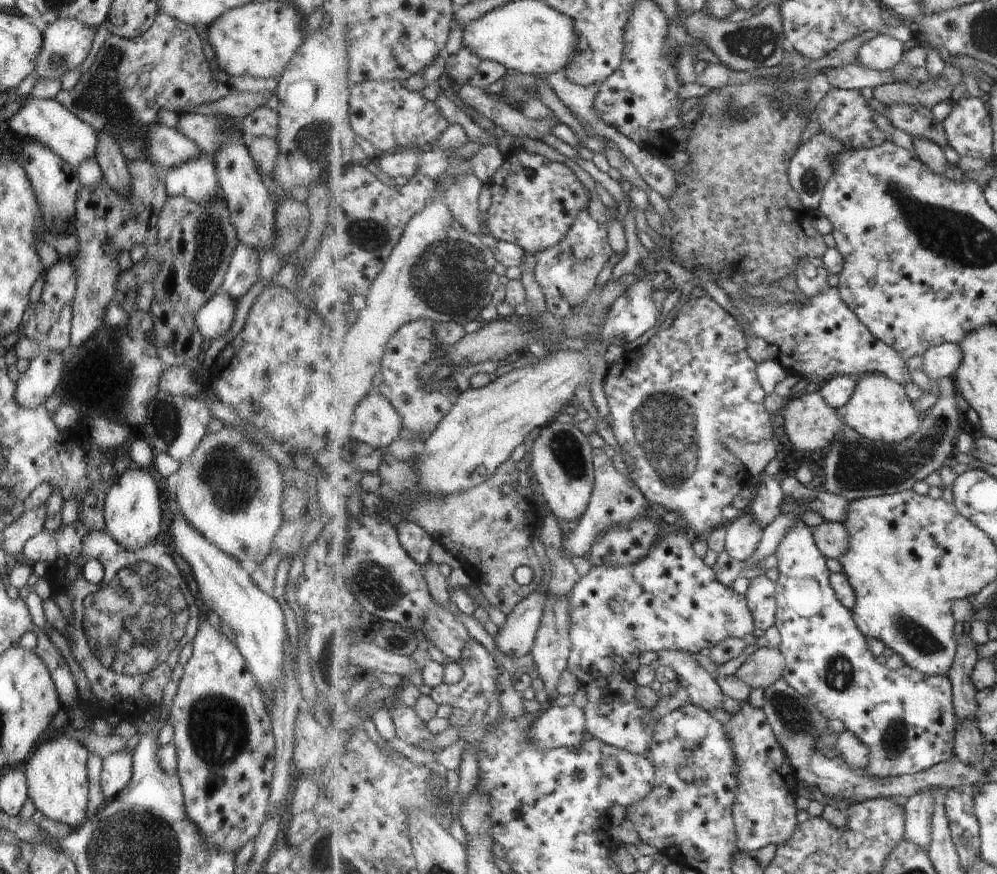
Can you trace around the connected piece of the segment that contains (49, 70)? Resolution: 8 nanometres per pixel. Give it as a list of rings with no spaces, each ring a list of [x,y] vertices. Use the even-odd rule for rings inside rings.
[[[64,18],[54,20],[42,31],[42,41],[40,42],[39,54],[33,67],[32,76],[59,81],[65,72],[73,69],[83,62],[89,48],[91,40],[97,27],[88,27],[85,23],[74,18]]]

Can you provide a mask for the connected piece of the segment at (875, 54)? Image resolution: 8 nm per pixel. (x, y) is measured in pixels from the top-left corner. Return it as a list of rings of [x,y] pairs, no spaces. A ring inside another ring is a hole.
[[[879,34],[860,48],[857,62],[878,71],[893,70],[905,60],[903,52],[907,47],[894,36]]]

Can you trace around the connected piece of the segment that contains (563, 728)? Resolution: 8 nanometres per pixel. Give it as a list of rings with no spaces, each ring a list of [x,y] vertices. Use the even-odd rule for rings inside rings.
[[[574,704],[570,707],[554,706],[538,714],[528,728],[528,737],[543,750],[582,745],[587,732],[586,714]]]

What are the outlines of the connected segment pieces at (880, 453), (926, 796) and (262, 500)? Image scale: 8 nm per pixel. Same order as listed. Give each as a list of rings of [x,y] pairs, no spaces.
[[[943,377],[939,379],[940,399],[929,412],[923,414],[922,421],[917,433],[909,438],[903,439],[900,443],[877,443],[874,440],[859,434],[854,428],[845,425],[836,435],[835,440],[830,444],[829,450],[825,456],[825,465],[823,467],[825,474],[825,490],[837,496],[845,497],[848,501],[856,501],[863,497],[878,497],[881,495],[892,495],[913,488],[913,484],[925,480],[929,474],[937,473],[945,463],[952,461],[955,454],[955,442],[959,428],[959,418],[961,411],[965,406],[961,400],[956,382],[952,377]]]
[[[926,788],[908,800],[904,800],[906,810],[906,836],[917,846],[927,850],[933,836],[935,799],[932,790]]]
[[[223,426],[215,433],[205,433],[191,454],[180,461],[175,471],[177,474],[174,489],[176,506],[186,521],[212,545],[236,558],[252,571],[268,555],[272,538],[281,526],[280,504],[284,483],[280,471],[278,464],[259,446],[254,446],[253,443],[243,439],[237,430]]]

